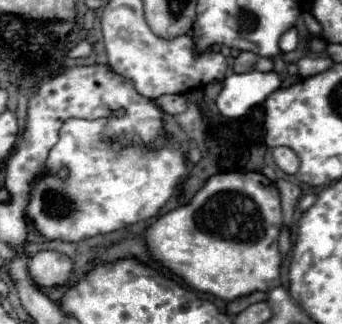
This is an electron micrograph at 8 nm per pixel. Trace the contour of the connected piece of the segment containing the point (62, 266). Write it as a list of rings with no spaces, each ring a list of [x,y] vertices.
[[[39,251],[29,259],[29,275],[39,287],[63,285],[71,275],[73,263],[57,251]]]

